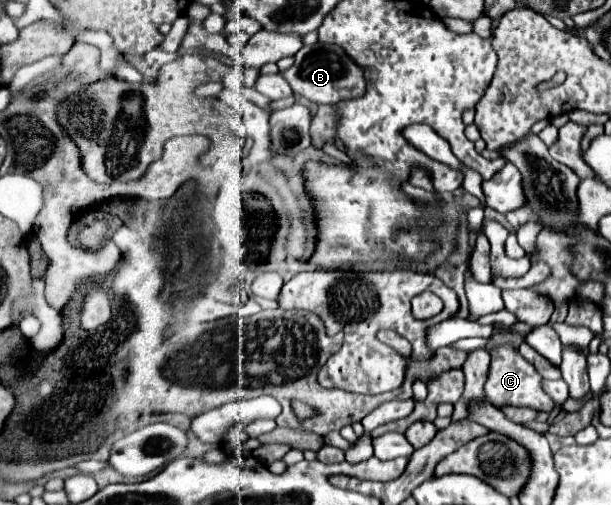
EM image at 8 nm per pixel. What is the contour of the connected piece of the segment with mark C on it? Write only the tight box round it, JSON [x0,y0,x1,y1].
[485,345,569,411]

